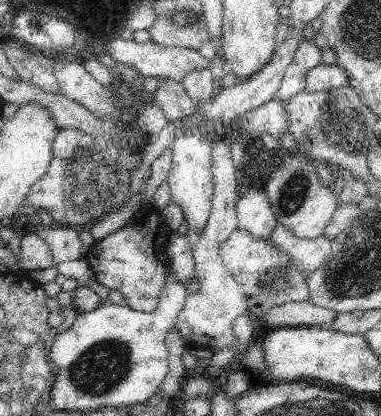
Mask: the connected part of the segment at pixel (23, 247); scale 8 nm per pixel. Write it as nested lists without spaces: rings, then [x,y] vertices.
[[[33,229],[23,235],[20,244],[18,260],[26,274],[34,270],[45,270],[53,266],[53,255],[50,246],[43,240],[43,237],[34,233]]]

